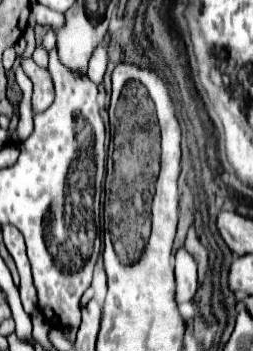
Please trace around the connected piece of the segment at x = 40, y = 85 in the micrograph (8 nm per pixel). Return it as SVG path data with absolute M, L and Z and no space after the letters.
M25 59L21 61L21 65L33 83L33 99L31 99L33 115L43 113L53 103L53 83L51 83L49 71L37 67L33 59Z

